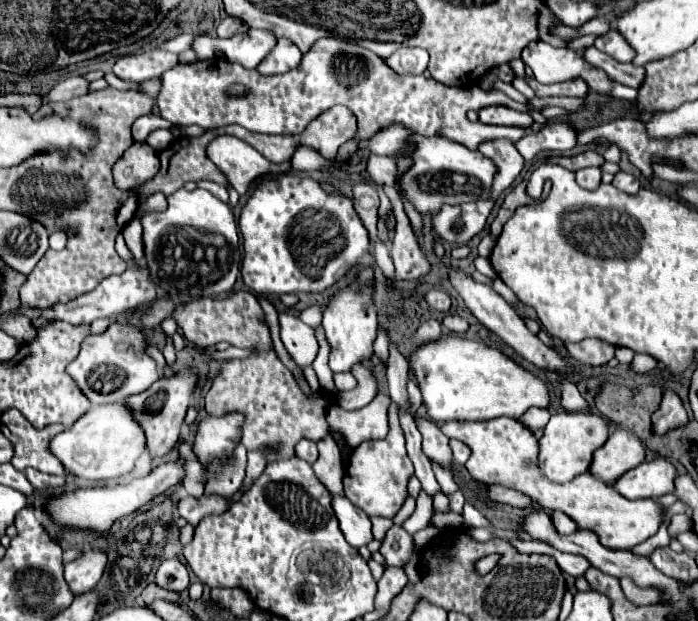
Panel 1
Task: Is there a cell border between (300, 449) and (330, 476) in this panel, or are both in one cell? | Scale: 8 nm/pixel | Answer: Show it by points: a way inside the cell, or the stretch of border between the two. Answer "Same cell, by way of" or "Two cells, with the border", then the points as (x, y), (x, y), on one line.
Two cells, with the border (312, 465), (317, 461), (317, 458), (319, 457), (317, 443)

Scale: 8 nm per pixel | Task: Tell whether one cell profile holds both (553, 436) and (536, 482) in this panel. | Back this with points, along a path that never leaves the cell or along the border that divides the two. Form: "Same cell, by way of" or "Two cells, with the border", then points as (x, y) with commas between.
Two cells, with the border (539, 440), (539, 458), (542, 464), (542, 473), (549, 480), (567, 483), (581, 474), (588, 473)

